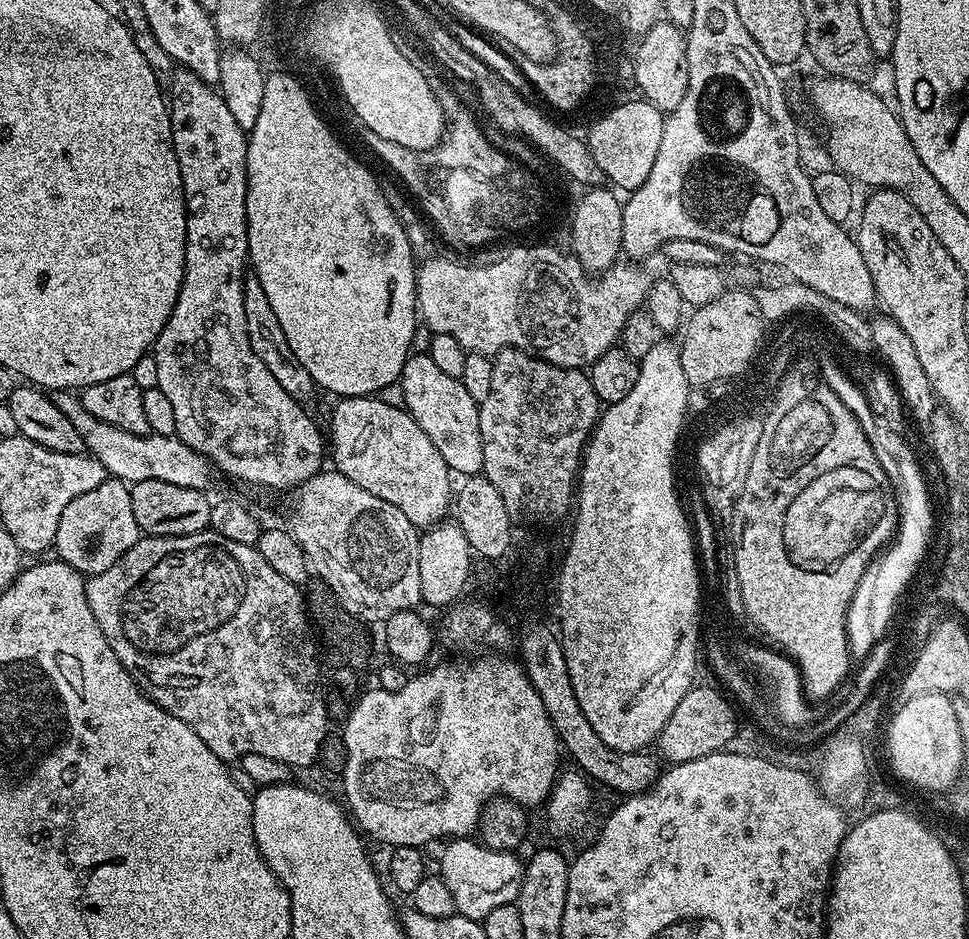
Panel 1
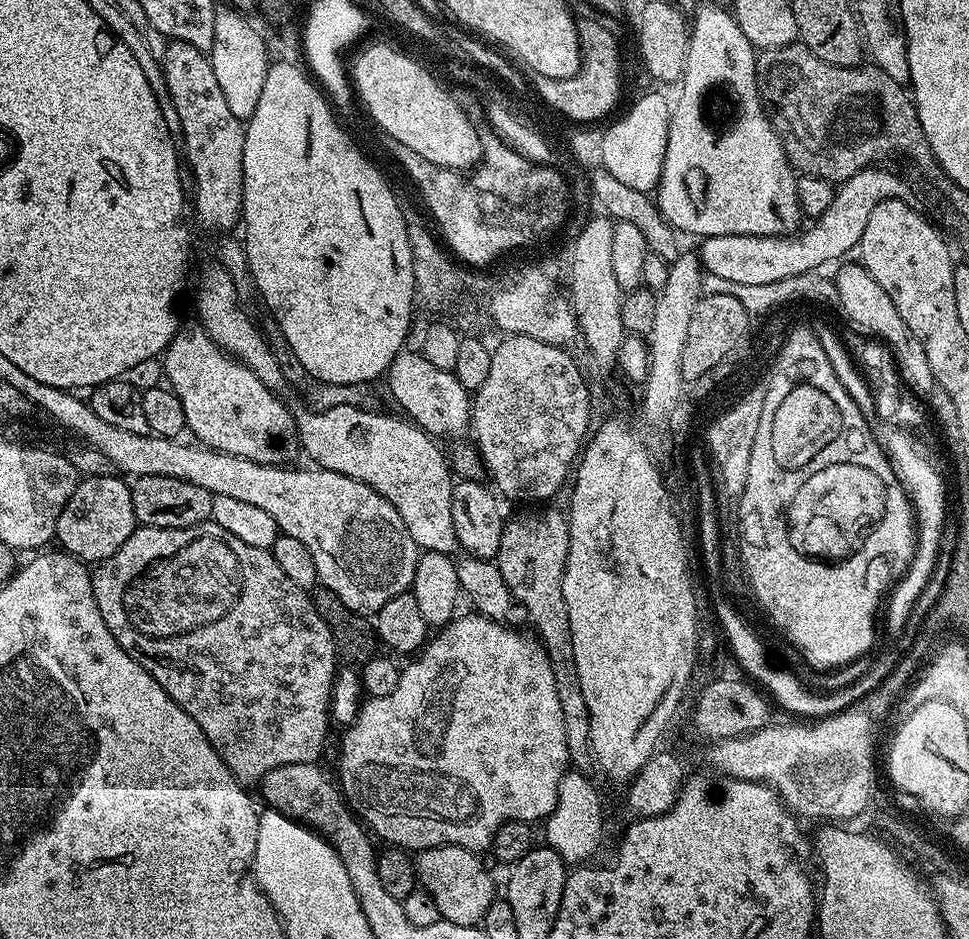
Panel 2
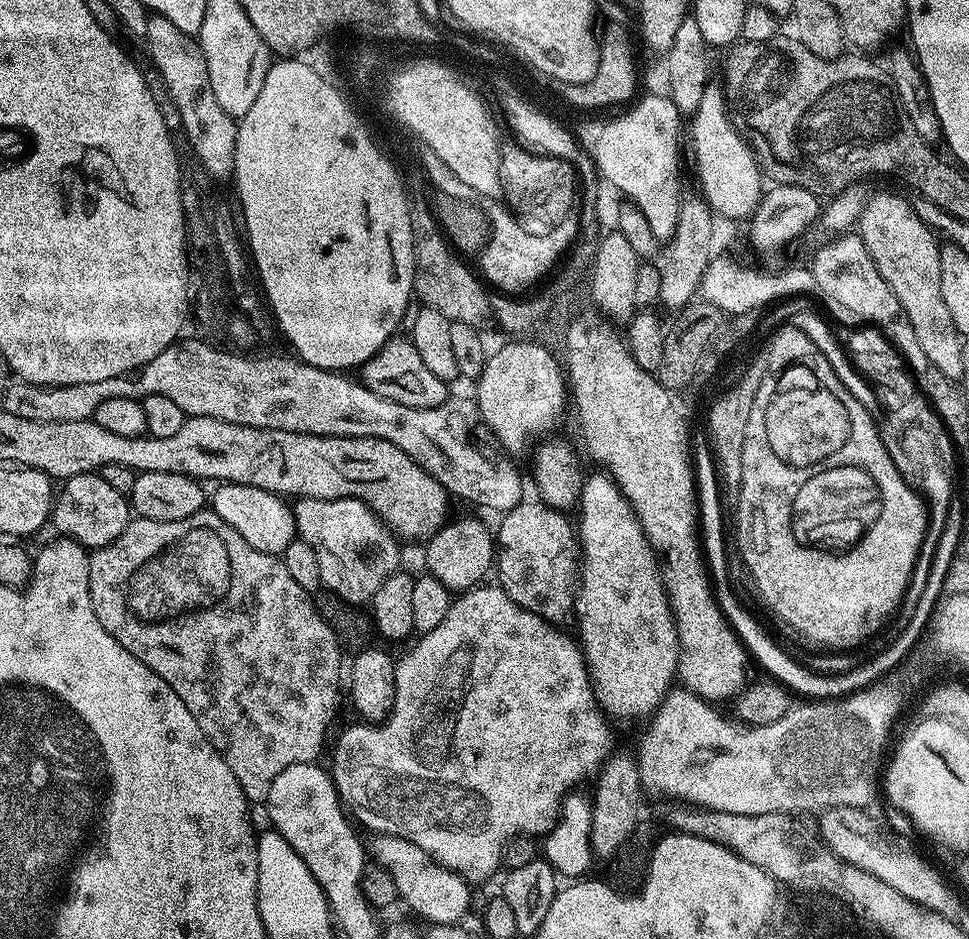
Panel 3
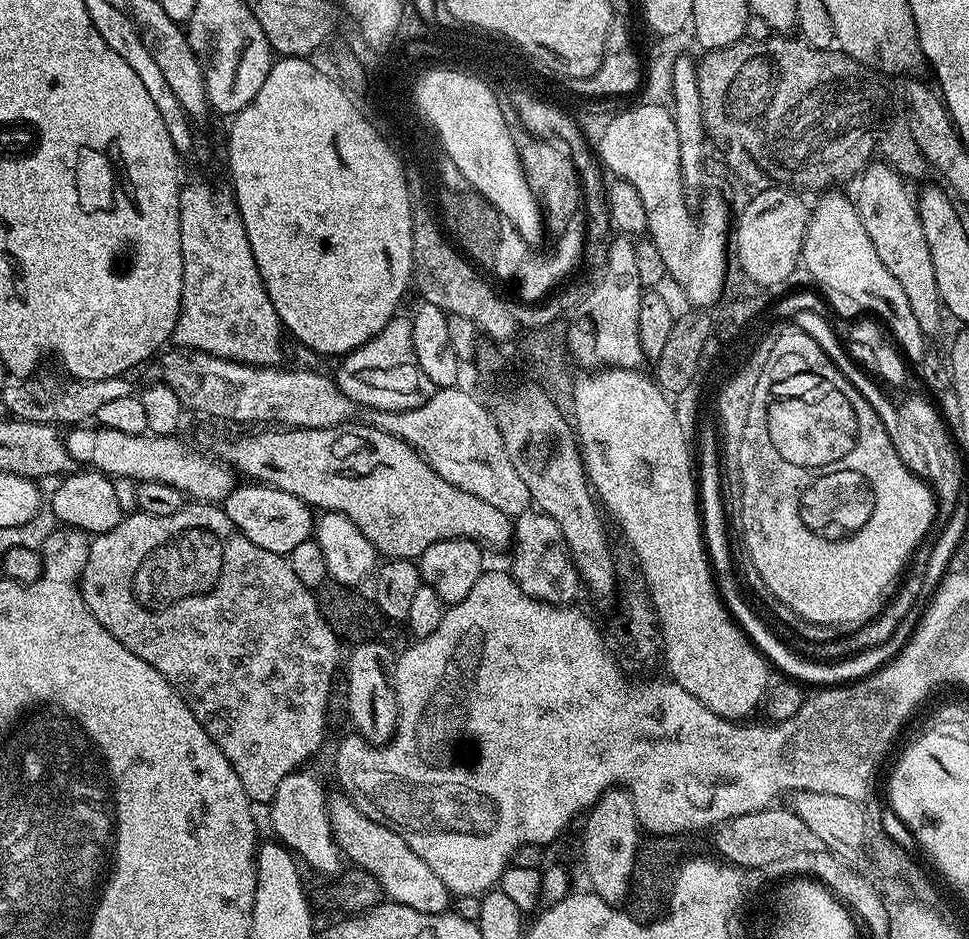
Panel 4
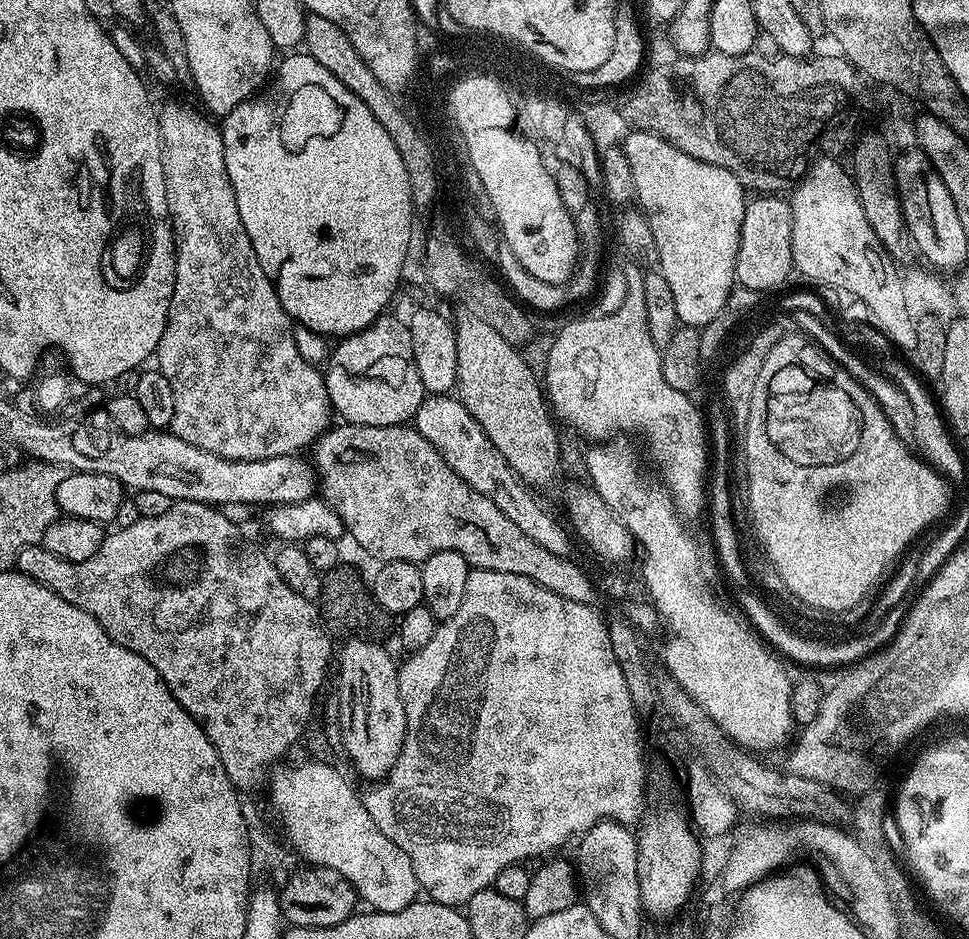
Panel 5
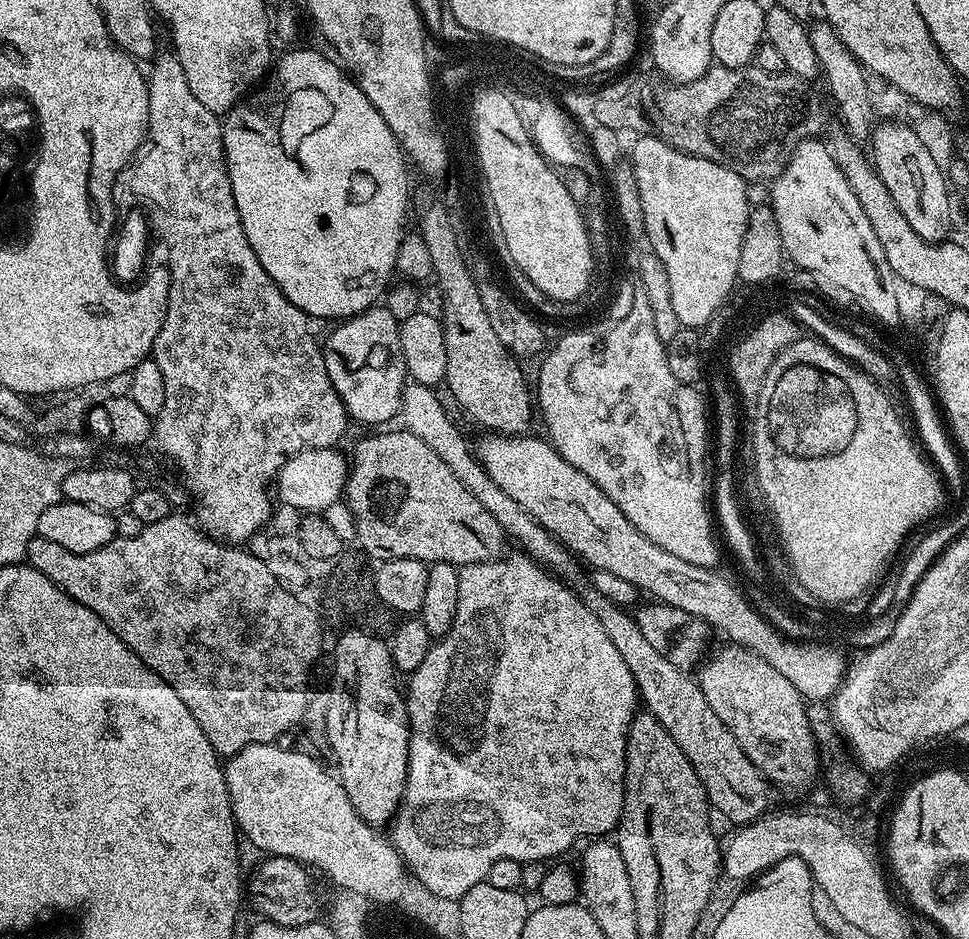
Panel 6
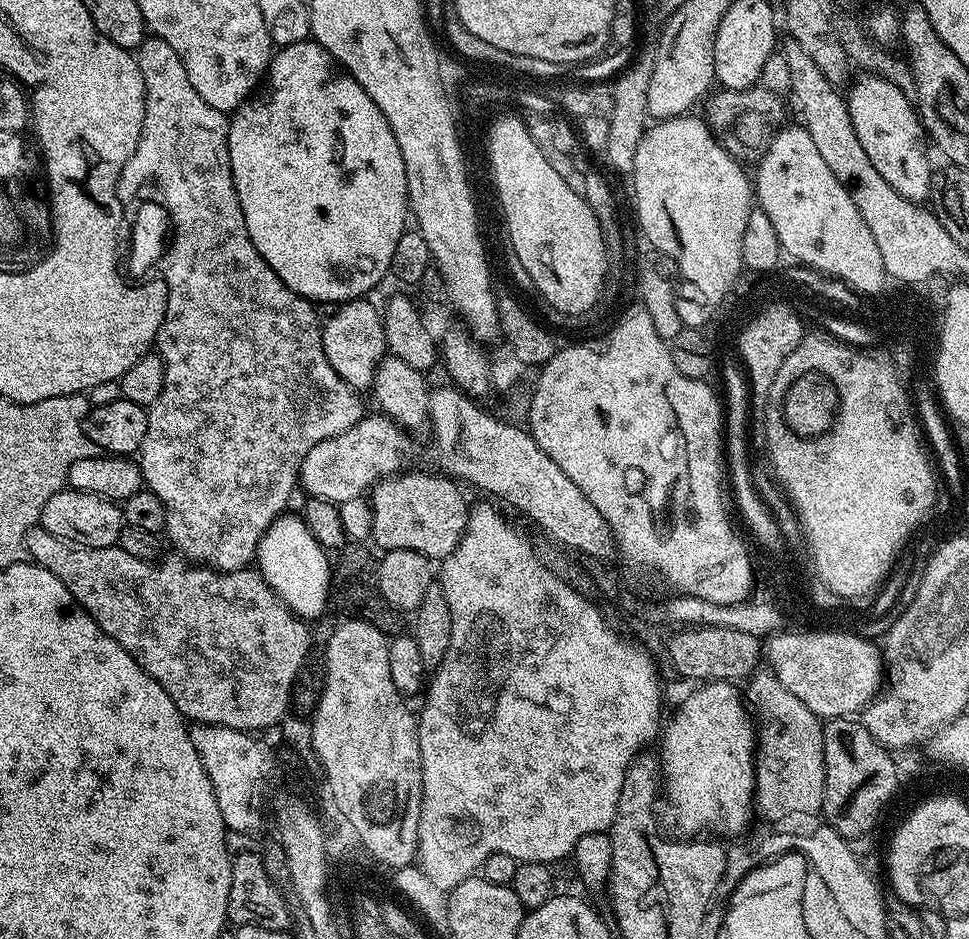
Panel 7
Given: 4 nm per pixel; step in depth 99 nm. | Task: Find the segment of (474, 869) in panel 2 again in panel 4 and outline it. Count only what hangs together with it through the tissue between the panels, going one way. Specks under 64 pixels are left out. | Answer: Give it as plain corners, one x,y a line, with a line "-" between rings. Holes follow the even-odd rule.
337,794
330,800
330,815
332,818
332,833
336,844
349,861
353,860
356,868
366,870
378,878
378,886
384,891
385,897
393,904
410,906
414,910
422,910
426,914
438,914
449,911
450,893
448,887
386,826
374,822
374,818
366,818
358,806
343,794

